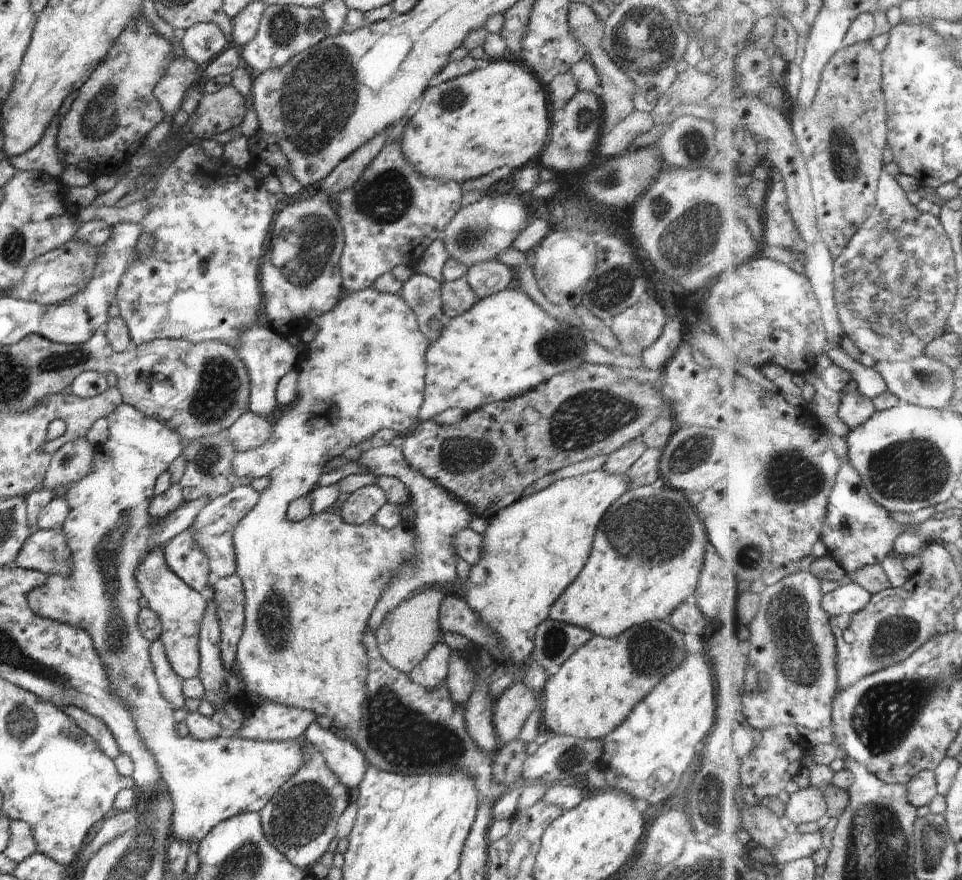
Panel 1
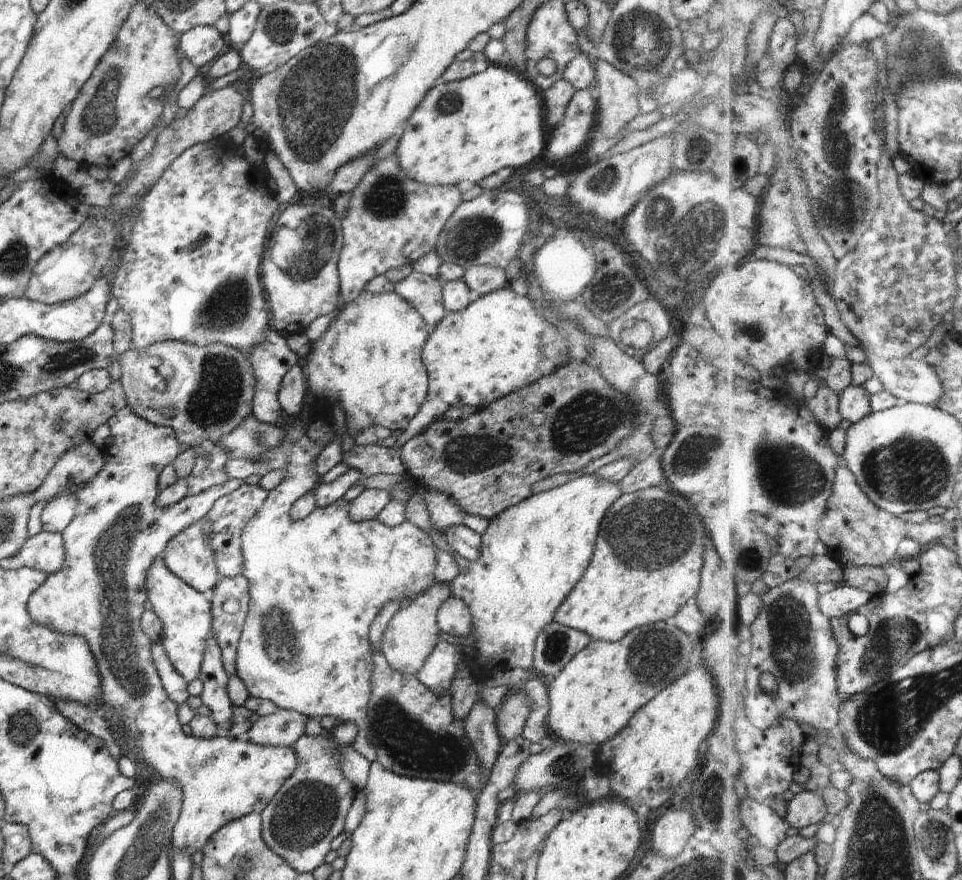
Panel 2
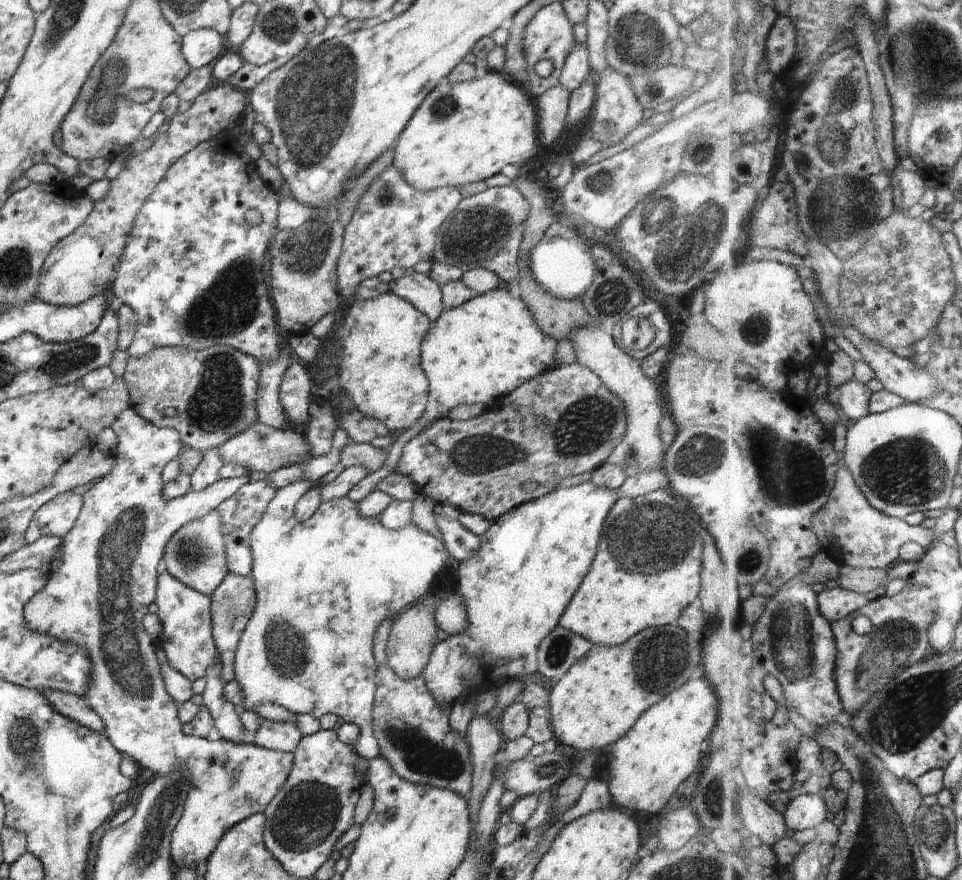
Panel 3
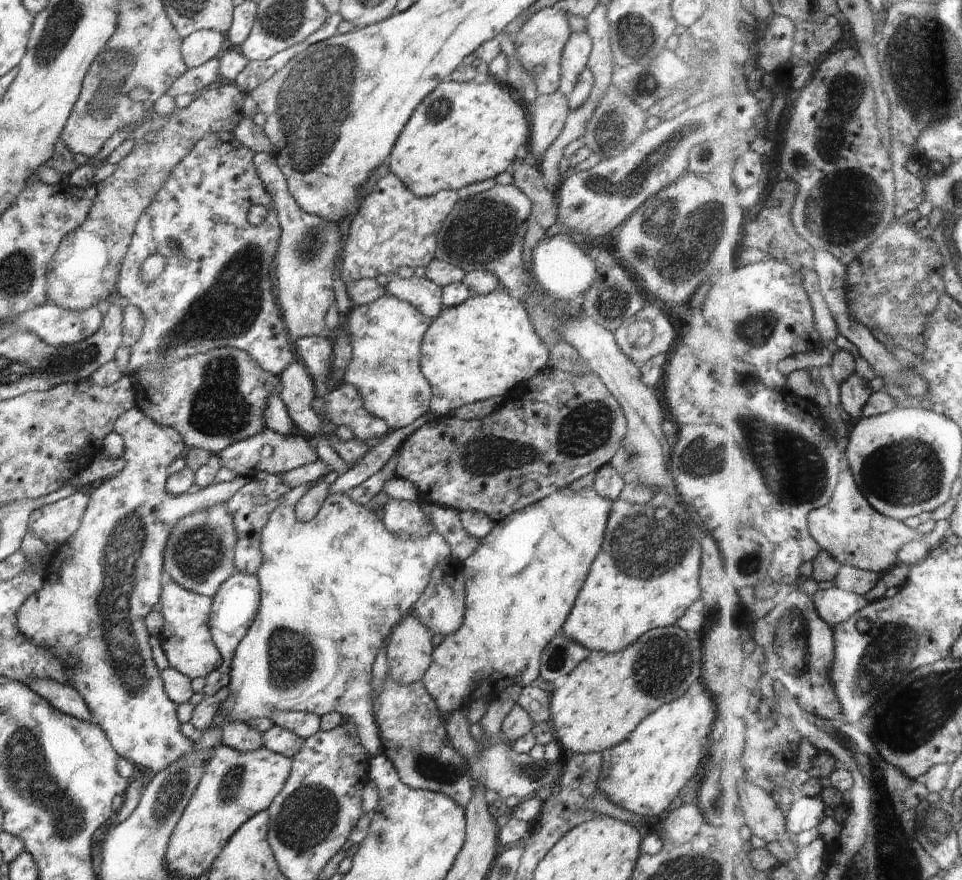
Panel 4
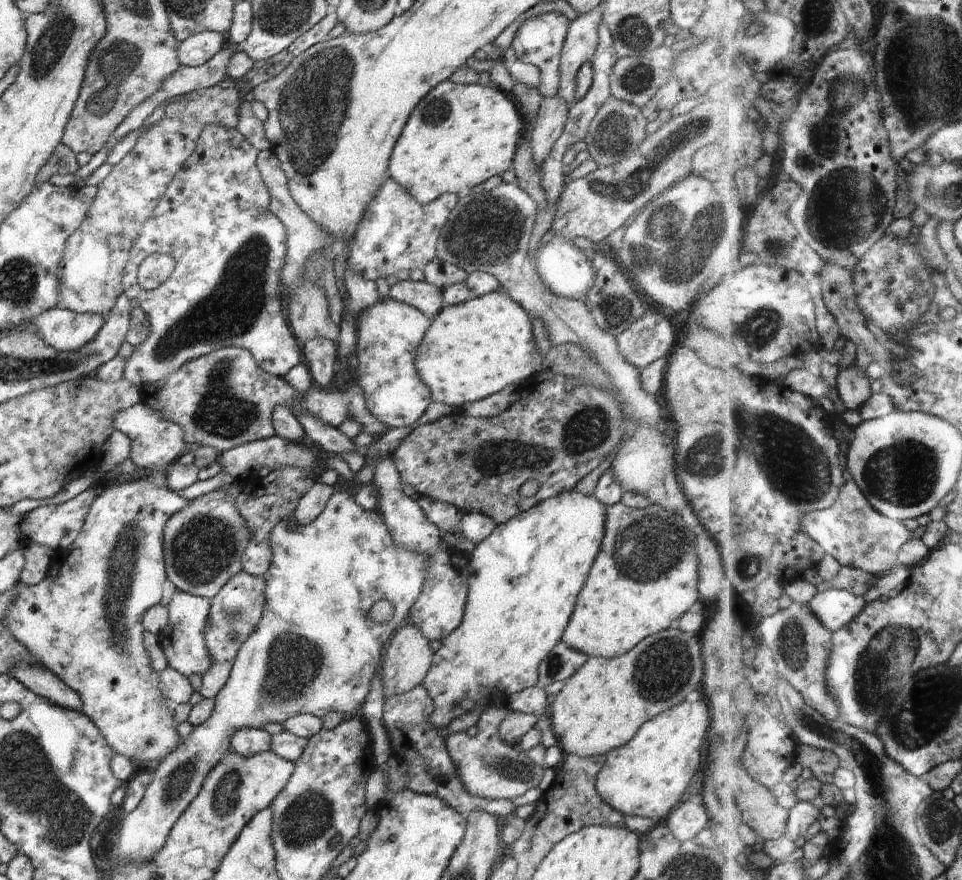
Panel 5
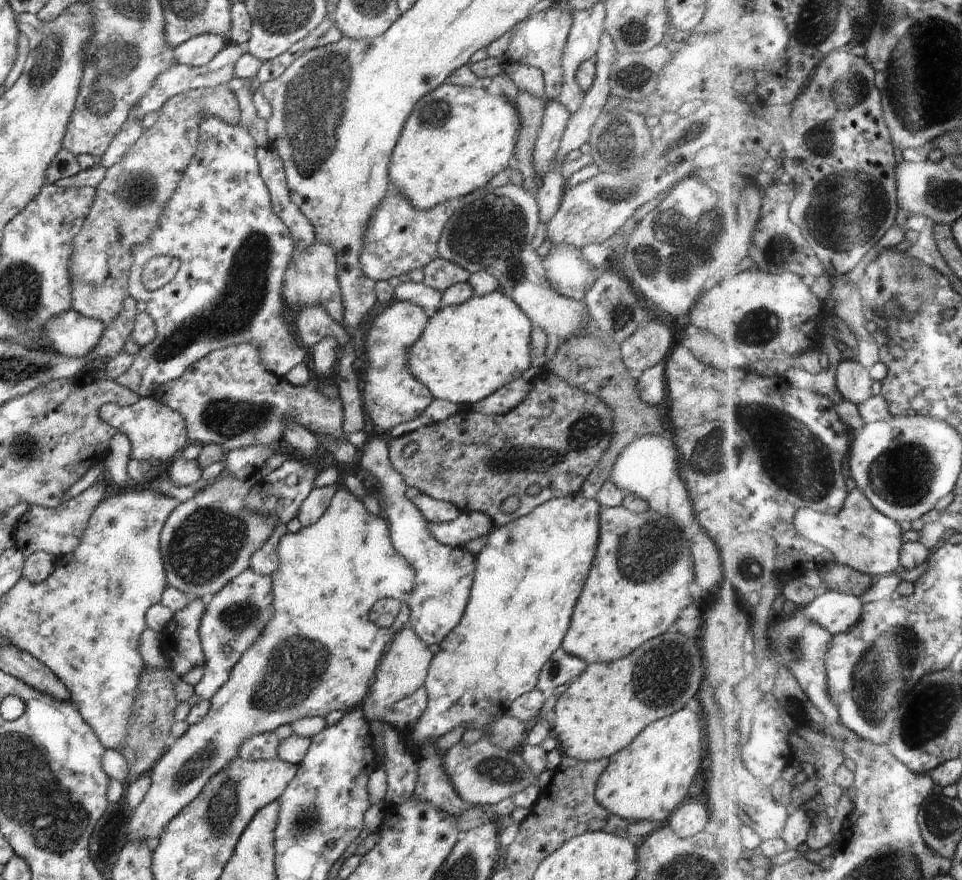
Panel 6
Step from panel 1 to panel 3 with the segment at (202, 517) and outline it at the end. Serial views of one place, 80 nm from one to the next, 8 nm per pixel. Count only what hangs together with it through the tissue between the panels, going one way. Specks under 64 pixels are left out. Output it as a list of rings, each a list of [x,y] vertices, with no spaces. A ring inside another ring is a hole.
[[[266,479],[259,482],[247,483],[242,486],[235,496],[224,500],[216,512],[220,514],[222,530],[224,530],[224,550],[226,554],[226,568],[228,572],[234,575],[250,576],[252,569],[252,556],[250,556],[250,530],[260,522],[264,510],[268,508],[268,502],[276,496],[276,490],[268,486]]]

